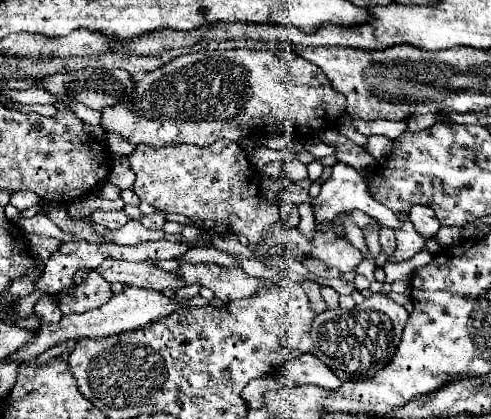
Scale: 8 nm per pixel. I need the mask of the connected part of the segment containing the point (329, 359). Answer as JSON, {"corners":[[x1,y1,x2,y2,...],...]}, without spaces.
{"corners":[[384,290,372,294,362,304,352,310,326,310,316,316,312,324,312,342,314,354,342,380,364,380,382,370,400,344,400,336,404,324,408,320,408,312,404,306,396,304]]}

